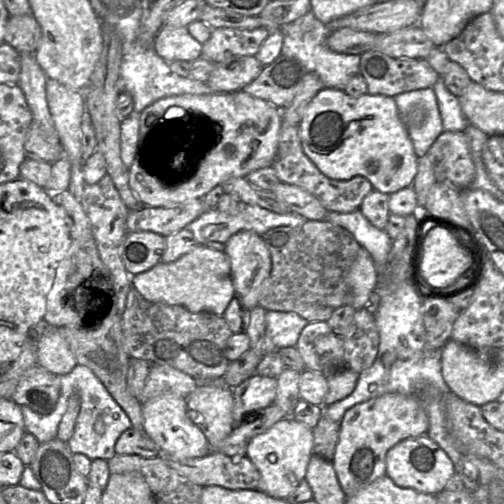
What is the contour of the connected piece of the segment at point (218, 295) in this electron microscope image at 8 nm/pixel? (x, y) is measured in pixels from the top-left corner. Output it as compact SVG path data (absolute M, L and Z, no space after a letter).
M200 244L174 262L159 262L151 269L132 276L132 286L150 302L179 305L191 312L209 312L219 316L224 315L235 296L226 253Z

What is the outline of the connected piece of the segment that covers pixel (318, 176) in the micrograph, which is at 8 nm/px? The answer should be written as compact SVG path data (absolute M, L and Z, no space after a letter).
M281 125L278 151L271 167L280 182L304 189L315 196L328 212L353 212L360 208L363 199L373 190L371 182L360 175L349 180L334 180L325 176L304 153L299 125Z

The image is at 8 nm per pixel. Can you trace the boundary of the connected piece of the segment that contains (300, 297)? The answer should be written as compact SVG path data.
M308 220L297 227L275 227L260 236L270 253L272 268L269 277L261 284L259 306L266 311L295 312L310 323L327 322L336 308L351 304L346 272L361 245L347 229L326 220Z

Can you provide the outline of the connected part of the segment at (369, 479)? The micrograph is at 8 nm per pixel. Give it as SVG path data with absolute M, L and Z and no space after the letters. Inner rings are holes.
M389 393L359 403L348 409L340 423L338 442L332 459L340 487L346 497L386 475L387 452L399 442L427 433L429 419L412 397Z

